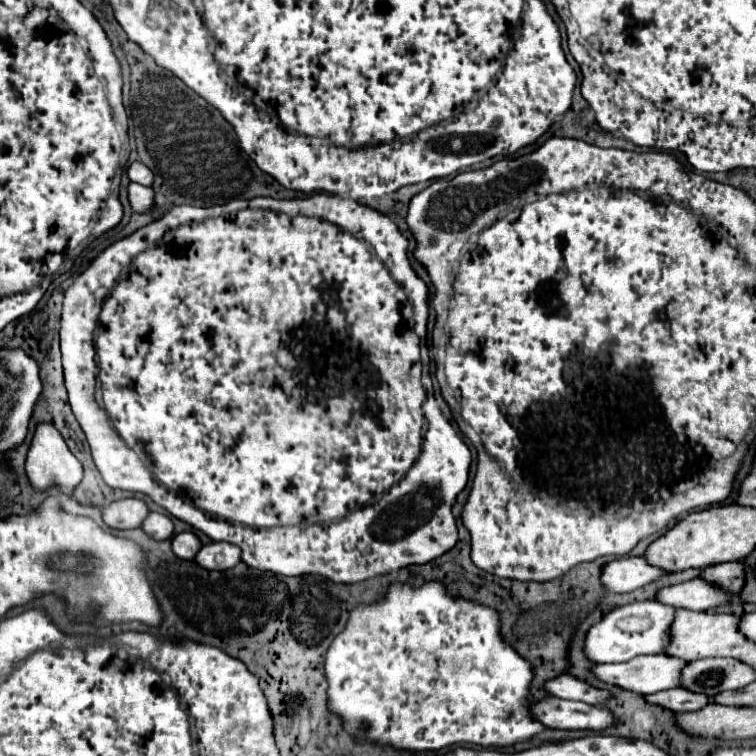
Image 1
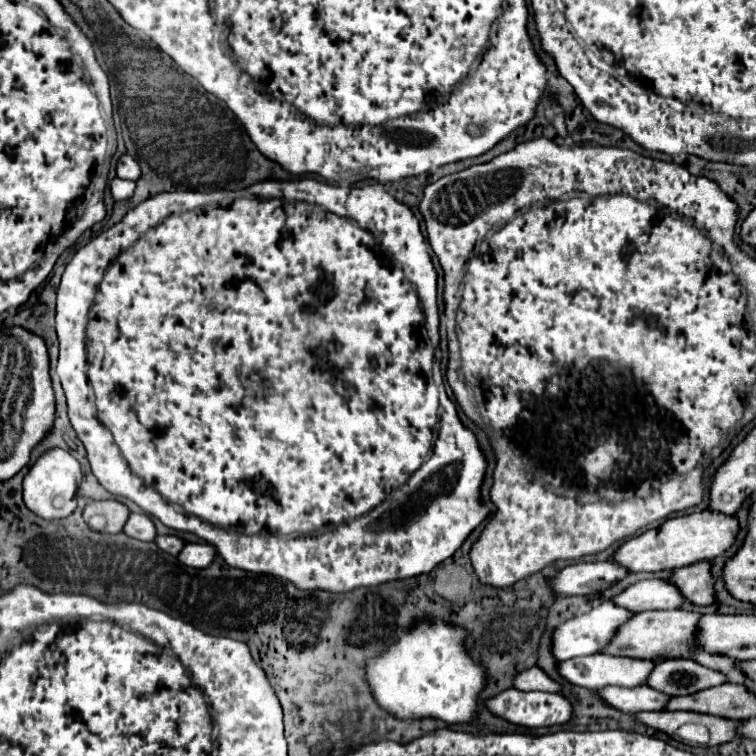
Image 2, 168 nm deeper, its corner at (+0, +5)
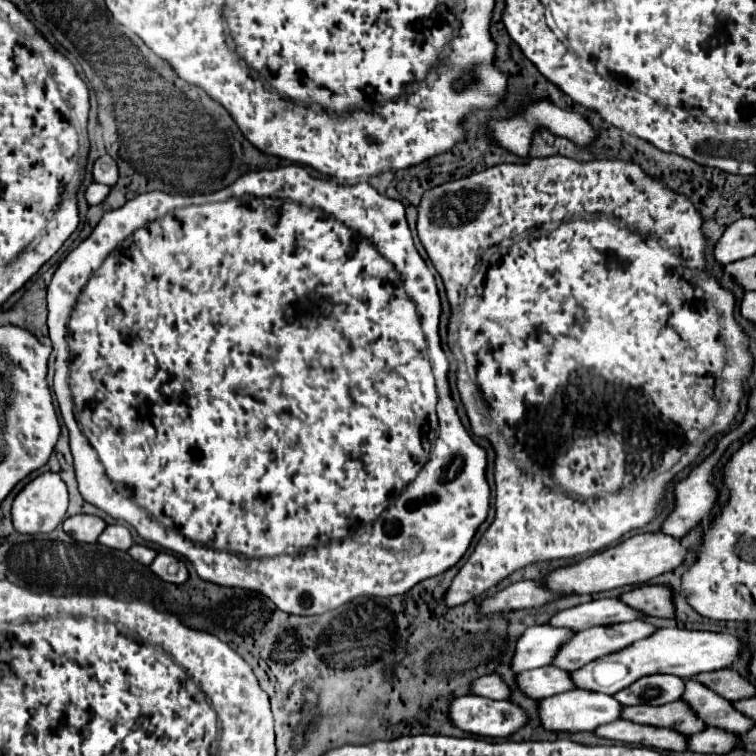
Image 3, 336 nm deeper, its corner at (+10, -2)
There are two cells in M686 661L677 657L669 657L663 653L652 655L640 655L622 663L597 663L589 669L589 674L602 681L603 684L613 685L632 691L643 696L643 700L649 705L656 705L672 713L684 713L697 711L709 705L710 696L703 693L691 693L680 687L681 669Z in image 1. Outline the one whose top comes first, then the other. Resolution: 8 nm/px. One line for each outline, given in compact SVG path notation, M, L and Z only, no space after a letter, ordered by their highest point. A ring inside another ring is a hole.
M659 653L640 655L622 663L593 664L589 669L589 674L602 681L603 684L613 685L624 691L632 691L632 693L644 696L680 686L681 669L684 668L684 665L686 665L686 661L680 660L680 658Z
M680 686L643 696L643 700L649 705L656 705L675 714L702 709L709 705L709 698L706 694L691 693Z

